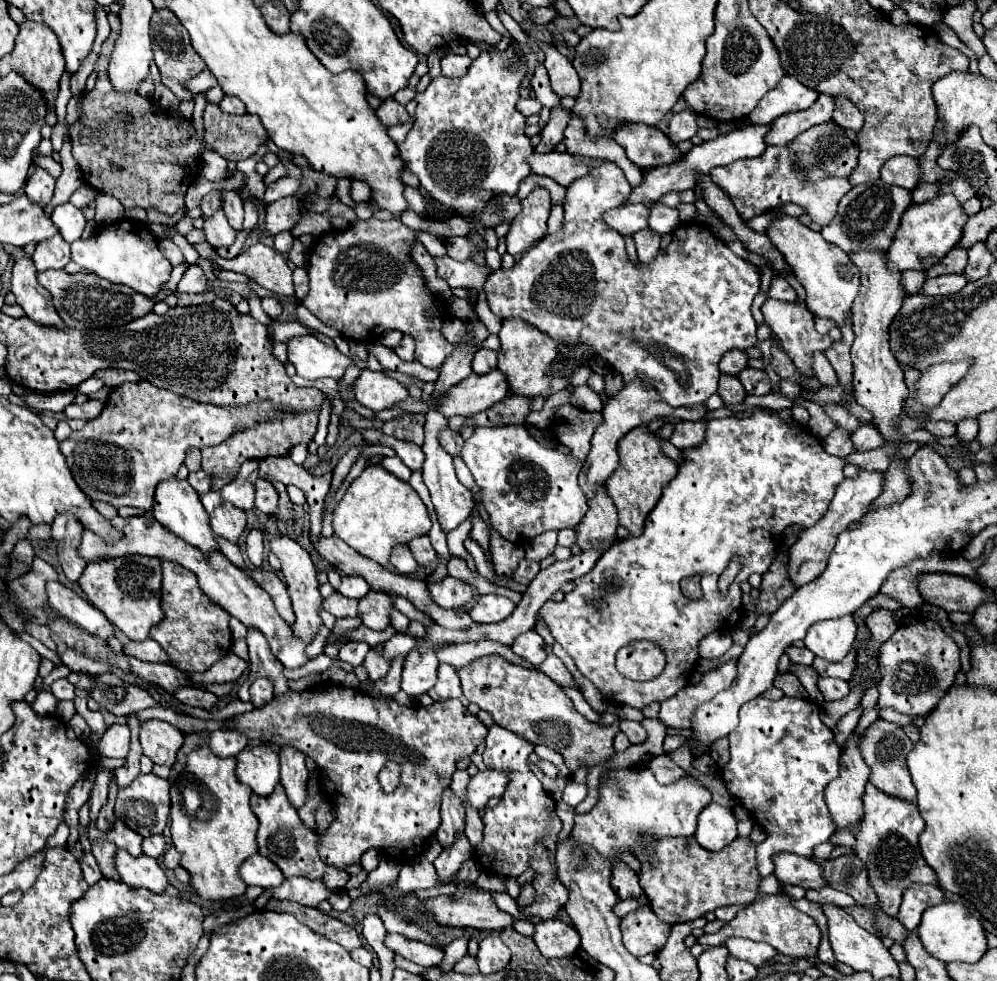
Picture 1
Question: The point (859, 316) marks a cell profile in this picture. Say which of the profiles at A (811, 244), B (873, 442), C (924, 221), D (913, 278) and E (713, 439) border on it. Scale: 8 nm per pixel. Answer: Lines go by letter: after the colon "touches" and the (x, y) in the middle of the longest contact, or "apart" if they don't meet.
A: touches (859, 281)
B: touches (880, 433)
C: touches (887, 264)
D: touches (903, 285)
E: touches (894, 442)

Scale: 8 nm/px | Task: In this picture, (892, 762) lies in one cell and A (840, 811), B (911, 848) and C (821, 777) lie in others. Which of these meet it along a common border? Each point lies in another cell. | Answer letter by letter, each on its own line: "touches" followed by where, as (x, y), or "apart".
A: touches (863, 759)
B: touches (889, 794)
C: apart

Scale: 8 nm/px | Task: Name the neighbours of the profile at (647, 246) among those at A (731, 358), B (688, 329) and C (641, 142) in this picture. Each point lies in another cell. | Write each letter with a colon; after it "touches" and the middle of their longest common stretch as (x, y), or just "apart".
A: apart
B: touches (650, 261)
C: apart

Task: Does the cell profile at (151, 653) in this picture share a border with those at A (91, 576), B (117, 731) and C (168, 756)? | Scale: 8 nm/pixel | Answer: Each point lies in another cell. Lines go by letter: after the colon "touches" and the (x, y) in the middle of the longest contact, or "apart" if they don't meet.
A: touches (139, 641)
B: apart
C: apart

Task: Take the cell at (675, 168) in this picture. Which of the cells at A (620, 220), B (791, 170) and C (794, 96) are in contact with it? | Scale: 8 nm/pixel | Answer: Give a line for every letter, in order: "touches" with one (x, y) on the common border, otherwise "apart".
A: touches (638, 202)
B: touches (739, 159)
C: touches (759, 124)

